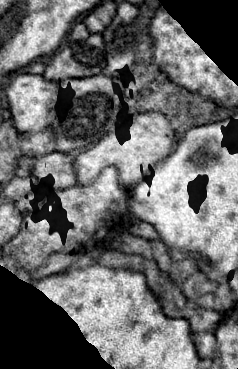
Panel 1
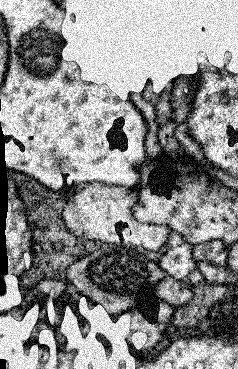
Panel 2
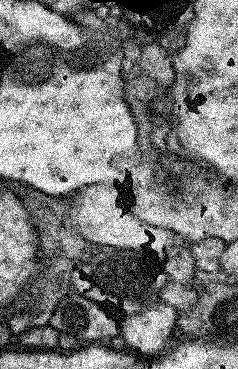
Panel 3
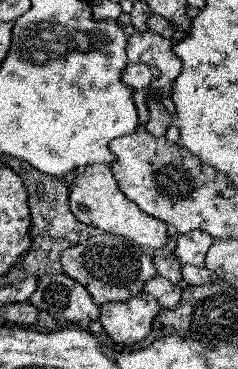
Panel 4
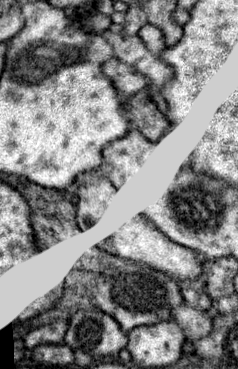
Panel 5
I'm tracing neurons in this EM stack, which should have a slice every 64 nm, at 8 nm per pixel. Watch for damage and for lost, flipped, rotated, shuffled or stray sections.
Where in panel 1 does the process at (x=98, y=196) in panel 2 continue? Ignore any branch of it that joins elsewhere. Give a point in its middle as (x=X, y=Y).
(x=142, y=140)

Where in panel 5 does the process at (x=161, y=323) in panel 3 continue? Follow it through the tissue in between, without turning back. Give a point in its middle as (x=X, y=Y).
(x=156, y=346)

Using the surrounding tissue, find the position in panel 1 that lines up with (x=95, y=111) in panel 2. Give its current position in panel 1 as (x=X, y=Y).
(x=214, y=216)

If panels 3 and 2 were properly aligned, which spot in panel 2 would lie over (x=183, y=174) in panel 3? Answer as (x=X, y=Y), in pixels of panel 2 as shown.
(x=185, y=174)

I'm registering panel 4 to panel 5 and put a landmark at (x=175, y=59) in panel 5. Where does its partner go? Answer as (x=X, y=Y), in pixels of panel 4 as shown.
(x=181, y=52)

